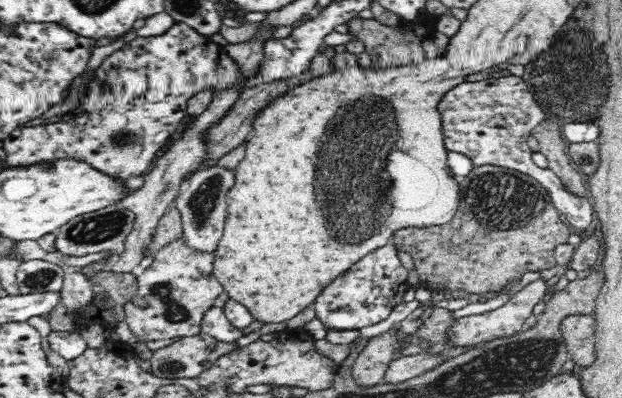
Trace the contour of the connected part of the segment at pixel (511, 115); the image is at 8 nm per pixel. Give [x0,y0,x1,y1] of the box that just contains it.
[438,72,594,236]

